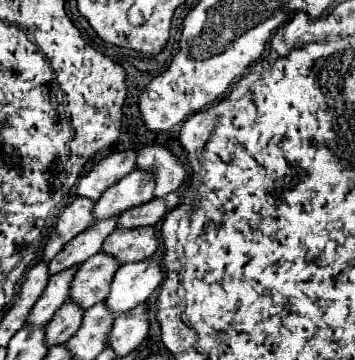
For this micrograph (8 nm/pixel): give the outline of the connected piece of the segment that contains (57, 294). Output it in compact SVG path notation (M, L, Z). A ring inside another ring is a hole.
M67 268L63 272L57 272L49 278L49 284L41 296L41 300L37 300L37 304L33 306L33 316L29 316L29 324L33 326L45 326L53 314L69 300L69 290L71 290L71 282L73 276L77 274L77 268Z

